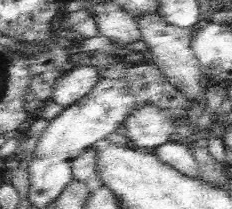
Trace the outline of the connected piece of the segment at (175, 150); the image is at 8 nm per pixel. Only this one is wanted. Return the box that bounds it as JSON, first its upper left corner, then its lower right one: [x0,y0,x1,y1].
[154,141,199,178]

